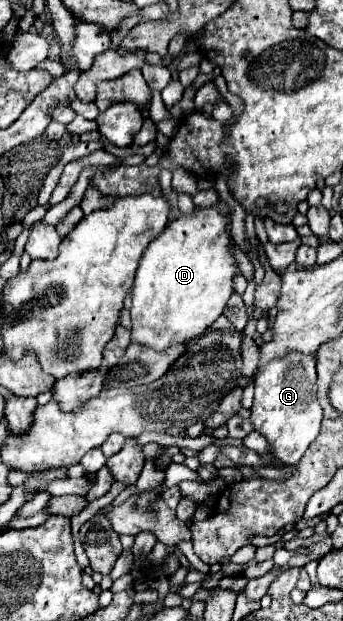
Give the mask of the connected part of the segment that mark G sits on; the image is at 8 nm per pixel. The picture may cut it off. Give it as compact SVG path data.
M287 352L283 358L273 358L255 374L255 400L251 408L251 422L257 432L269 440L271 452L283 464L297 464L309 444L317 438L323 410L317 402L317 374L315 356L303 352Z

